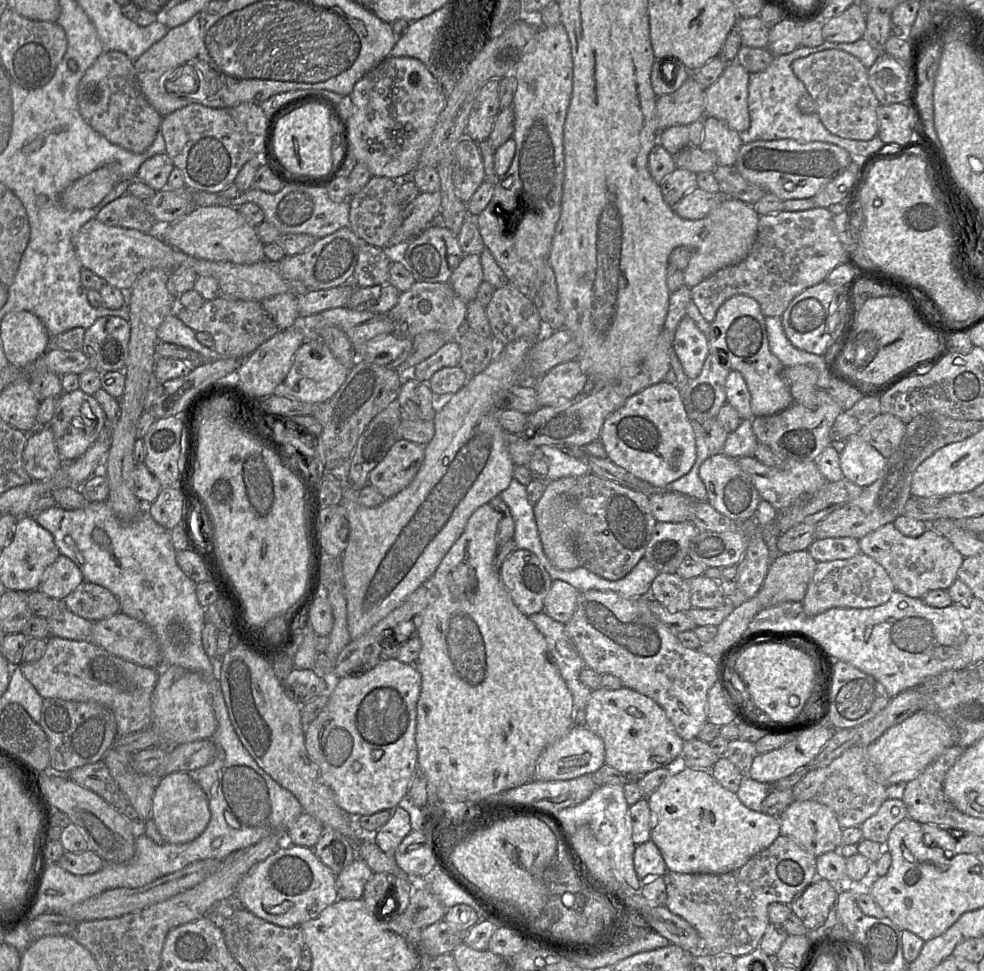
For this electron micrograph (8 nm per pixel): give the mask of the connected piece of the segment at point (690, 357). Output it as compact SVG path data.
M687 315L677 326L673 347L688 379L695 379L709 354L709 343L705 334Z

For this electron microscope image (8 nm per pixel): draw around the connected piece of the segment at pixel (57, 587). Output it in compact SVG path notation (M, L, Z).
M60 554L47 568L36 590L49 597L63 600L83 582L84 577L78 566L71 559Z

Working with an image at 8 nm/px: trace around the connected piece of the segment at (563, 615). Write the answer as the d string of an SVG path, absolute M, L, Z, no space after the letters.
M554 580L545 598L544 612L560 623L571 620L580 592L565 581Z

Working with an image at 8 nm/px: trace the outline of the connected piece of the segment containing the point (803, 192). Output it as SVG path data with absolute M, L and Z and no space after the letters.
M793 139L744 142L738 152L735 167L740 175L767 193L781 200L808 199L842 174L851 162L843 148L826 142L799 143Z

